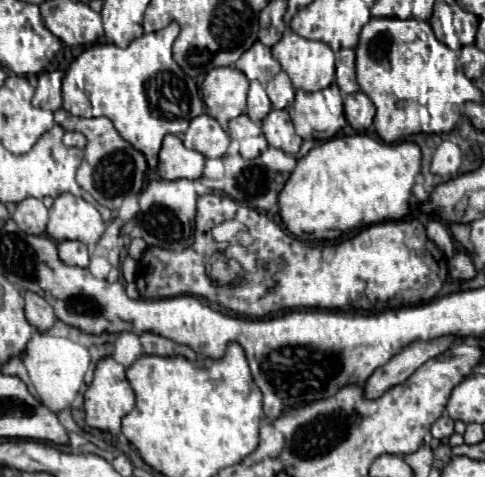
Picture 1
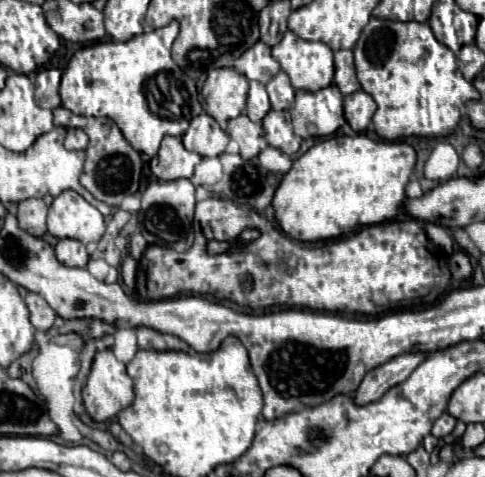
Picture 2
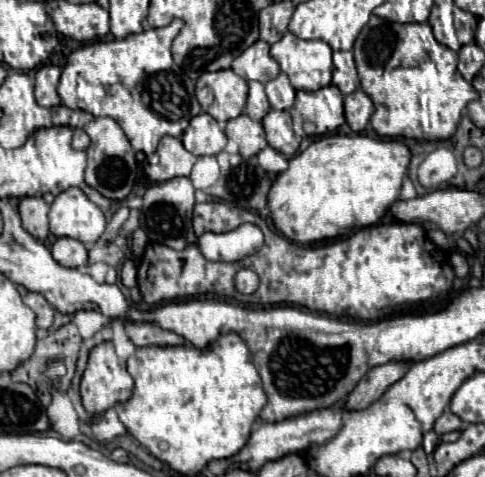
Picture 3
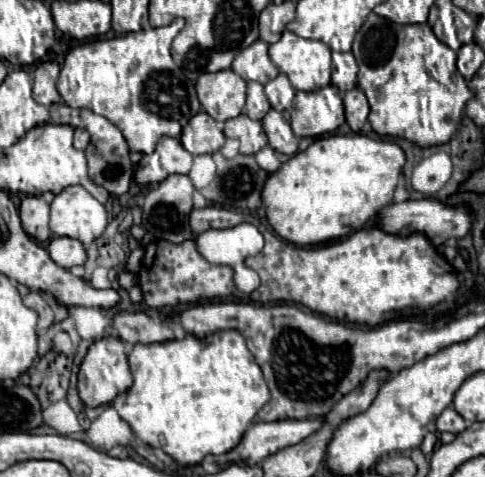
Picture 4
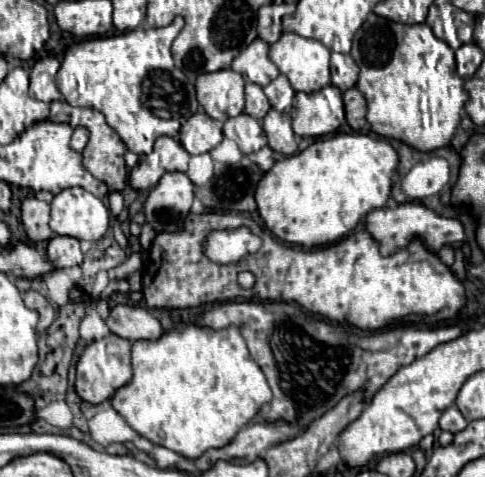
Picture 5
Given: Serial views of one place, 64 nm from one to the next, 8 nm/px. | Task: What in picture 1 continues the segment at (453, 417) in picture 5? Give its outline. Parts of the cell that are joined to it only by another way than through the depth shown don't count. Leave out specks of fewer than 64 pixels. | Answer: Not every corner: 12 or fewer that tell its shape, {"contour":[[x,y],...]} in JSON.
{"contour":[[448,414],[432,424],[430,432],[438,440],[454,434],[454,420]]}

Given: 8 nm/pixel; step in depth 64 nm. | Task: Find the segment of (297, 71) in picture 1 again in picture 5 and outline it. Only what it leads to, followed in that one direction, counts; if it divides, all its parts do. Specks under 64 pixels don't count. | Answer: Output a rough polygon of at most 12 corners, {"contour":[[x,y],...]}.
{"contour":[[284,32],[270,60],[296,92],[330,84],[330,50]]}

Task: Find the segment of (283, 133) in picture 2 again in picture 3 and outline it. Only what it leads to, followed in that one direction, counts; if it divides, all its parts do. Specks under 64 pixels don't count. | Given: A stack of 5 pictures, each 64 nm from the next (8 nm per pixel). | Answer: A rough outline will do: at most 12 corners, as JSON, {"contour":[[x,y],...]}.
{"contour":[[270,110],[264,120],[268,144],[286,154],[298,152],[286,110]]}

